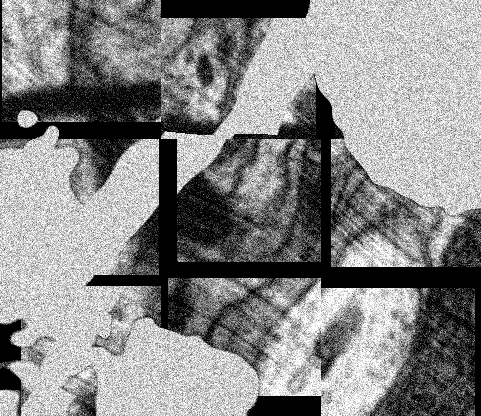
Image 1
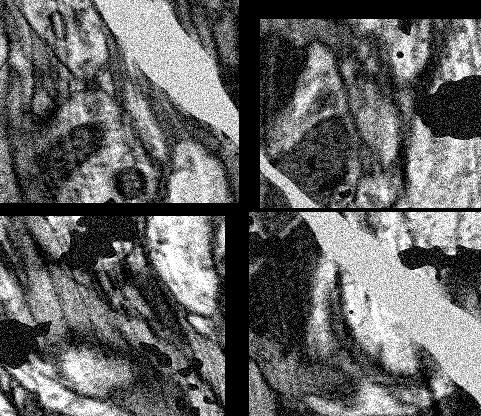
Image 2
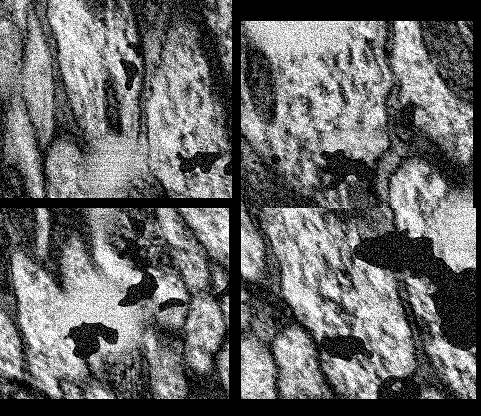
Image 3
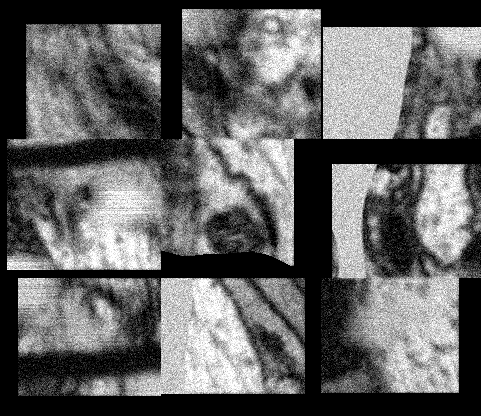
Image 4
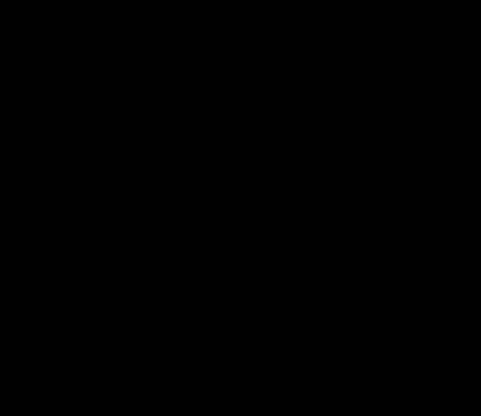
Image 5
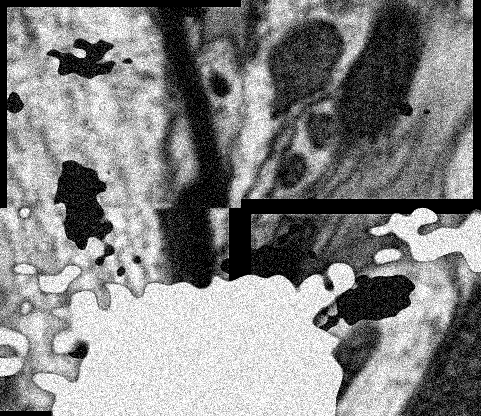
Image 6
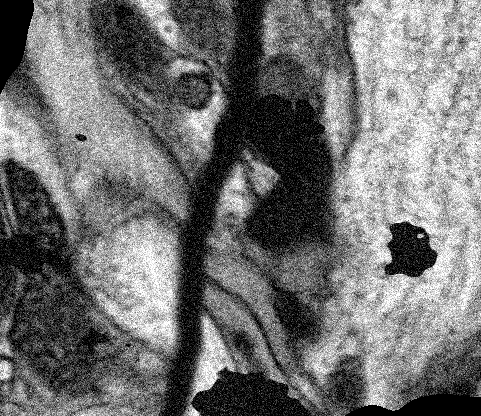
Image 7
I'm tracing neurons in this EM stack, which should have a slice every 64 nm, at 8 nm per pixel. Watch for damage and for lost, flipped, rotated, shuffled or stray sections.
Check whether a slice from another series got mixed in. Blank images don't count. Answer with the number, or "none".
3

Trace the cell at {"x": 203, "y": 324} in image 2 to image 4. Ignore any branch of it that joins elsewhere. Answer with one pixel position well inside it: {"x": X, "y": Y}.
{"x": 447, "y": 277}

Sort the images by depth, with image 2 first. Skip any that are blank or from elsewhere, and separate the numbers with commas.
2, 4, 7, 1, 6

